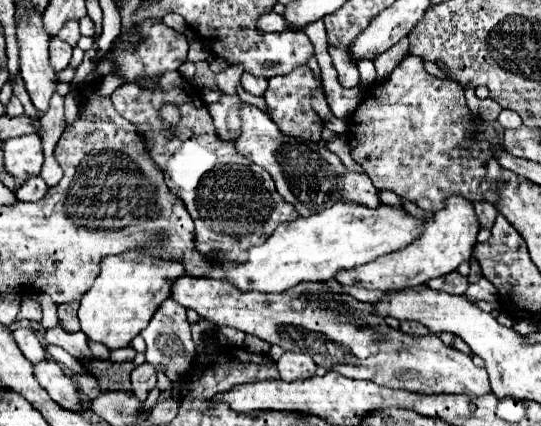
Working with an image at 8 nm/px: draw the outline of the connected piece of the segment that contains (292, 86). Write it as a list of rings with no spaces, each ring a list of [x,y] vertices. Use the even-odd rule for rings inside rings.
[[[300,66],[286,76],[270,78],[270,84],[264,92],[264,98],[266,98],[266,104],[270,108],[270,116],[276,122],[276,126],[282,130],[282,134],[300,136],[300,138],[314,140],[314,142],[320,140],[320,132],[324,128],[324,122],[320,120],[320,116],[310,106],[310,100],[312,100],[316,86],[318,86],[318,82],[316,82],[316,78],[308,66]]]

